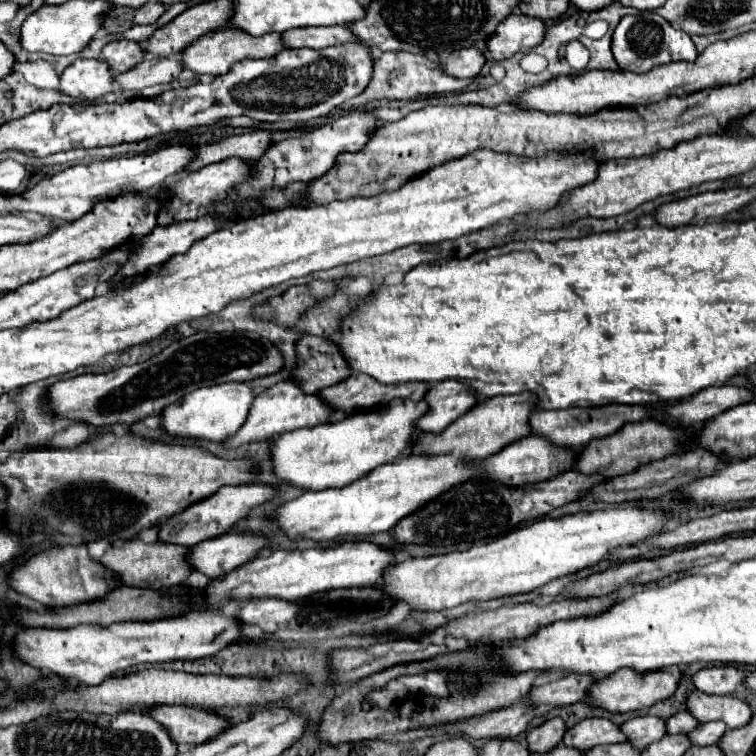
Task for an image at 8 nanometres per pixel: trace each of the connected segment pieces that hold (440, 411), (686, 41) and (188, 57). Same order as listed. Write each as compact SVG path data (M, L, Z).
M456 380L434 384L426 392L424 400L428 402L428 412L416 420L416 428L432 434L440 434L448 424L452 424L458 416L462 416L476 404L474 392L470 392L464 384Z
M642 12L636 16L624 16L614 30L612 36L612 54L620 66L620 70L628 72L650 72L656 66L664 66L670 62L694 62L698 52L692 38L684 30L674 30L670 22L666 22L656 12Z
M220 28L214 32L208 32L206 36L198 38L196 42L192 42L182 56L182 64L184 68L194 70L196 74L212 74L212 76L220 76L226 74L234 62L244 60L244 58L270 58L274 54L278 54L280 50L284 50L284 40L282 34L264 34L264 36L252 36L246 34L244 30L234 30L234 28Z

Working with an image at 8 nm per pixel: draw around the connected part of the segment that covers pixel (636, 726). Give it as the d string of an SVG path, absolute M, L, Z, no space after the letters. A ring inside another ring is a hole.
M636 716L622 724L622 732L630 738L632 746L646 748L666 736L666 720L658 716Z

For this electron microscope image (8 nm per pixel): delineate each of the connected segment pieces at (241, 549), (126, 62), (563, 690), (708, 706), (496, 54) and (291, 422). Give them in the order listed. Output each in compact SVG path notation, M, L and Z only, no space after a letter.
M228 532L192 546L186 554L186 562L196 572L206 574L208 578L218 578L254 558L266 542L264 536Z
M114 40L104 46L102 58L110 62L110 68L116 74L122 74L146 58L146 48L134 40Z
M568 674L562 680L536 686L530 692L530 702L538 706L576 704L576 702L582 702L582 698L586 698L594 682L596 678L590 678L590 674Z
M696 690L688 698L688 712L694 714L700 722L722 720L728 728L746 726L752 720L752 708L734 696L716 696Z
M510 14L494 36L486 44L484 56L488 60L506 60L516 52L528 52L542 44L546 34L546 24L540 18L530 18L524 14Z
M290 380L278 382L272 388L260 392L254 398L246 422L242 424L242 428L236 434L232 434L230 438L224 440L224 446L226 448L238 448L238 446L248 444L248 442L268 440L268 438L284 434L284 432L292 432L292 430L298 430L298 428L308 428L308 426L314 426L314 424L322 424L322 422L328 420L328 416L330 416L330 410L326 410L326 406L322 406L322 402L318 402L318 396L304 394Z

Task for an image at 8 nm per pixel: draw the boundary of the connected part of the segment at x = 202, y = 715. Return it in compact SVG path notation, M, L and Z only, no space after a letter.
M162 706L162 710L154 710L150 716L162 722L178 744L198 746L210 742L230 726L228 718L194 706Z

